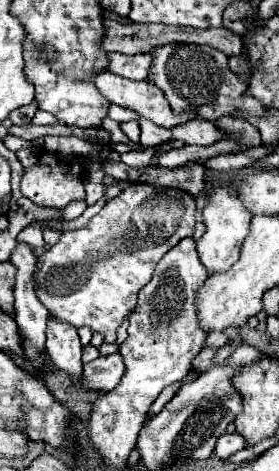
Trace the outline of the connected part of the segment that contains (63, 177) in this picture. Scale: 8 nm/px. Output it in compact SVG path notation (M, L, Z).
M43 151L39 161L33 167L27 167L21 175L21 193L23 197L31 199L37 205L43 207L57 207L63 209L69 201L83 199L85 189L83 189L83 163L77 155L63 155L57 151Z

